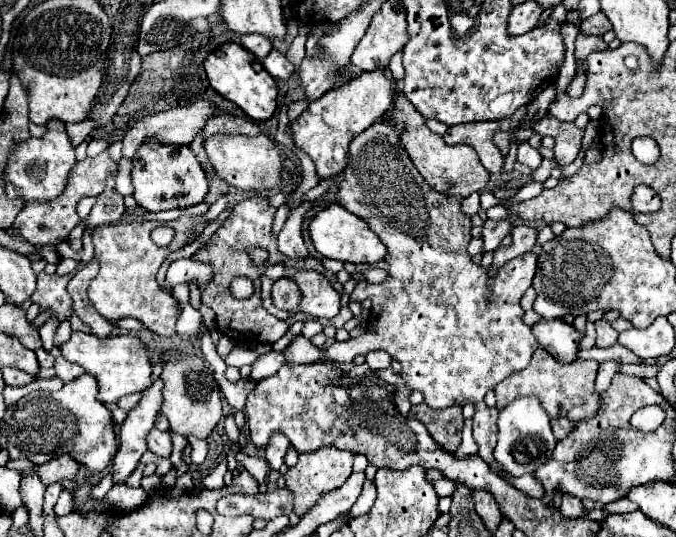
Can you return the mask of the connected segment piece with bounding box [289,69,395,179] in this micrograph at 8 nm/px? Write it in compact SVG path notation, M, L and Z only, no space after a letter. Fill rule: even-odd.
M375 69L351 79L339 89L327 91L317 101L311 101L309 107L295 121L291 121L289 127L293 131L295 149L307 153L313 159L319 179L333 177L347 167L351 139L379 121L391 109L393 91L395 81L389 79L383 69Z

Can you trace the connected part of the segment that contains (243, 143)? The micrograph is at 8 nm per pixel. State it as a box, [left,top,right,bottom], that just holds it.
[203,135,281,189]

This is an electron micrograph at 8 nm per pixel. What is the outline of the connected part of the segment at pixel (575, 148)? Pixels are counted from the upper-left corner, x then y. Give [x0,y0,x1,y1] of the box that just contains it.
[533,115,583,167]

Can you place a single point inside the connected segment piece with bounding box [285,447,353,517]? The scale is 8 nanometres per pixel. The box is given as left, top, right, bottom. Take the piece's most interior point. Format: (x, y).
(325, 469)

